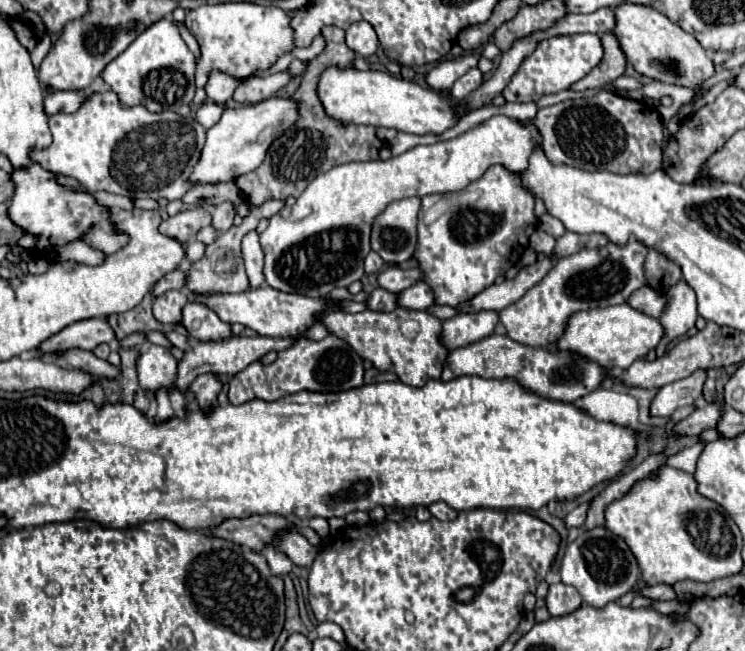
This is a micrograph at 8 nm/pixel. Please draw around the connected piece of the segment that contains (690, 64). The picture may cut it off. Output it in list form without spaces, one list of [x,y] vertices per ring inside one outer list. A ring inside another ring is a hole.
[[[621,2],[615,6],[615,28],[611,32],[617,36],[627,62],[635,68],[637,74],[679,86],[697,86],[715,74],[709,52],[703,50],[697,38],[651,6]]]

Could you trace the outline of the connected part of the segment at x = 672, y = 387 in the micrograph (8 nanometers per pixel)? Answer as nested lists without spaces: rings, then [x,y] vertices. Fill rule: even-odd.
[[[695,370],[687,378],[661,386],[657,396],[651,400],[649,414],[667,418],[679,408],[695,408],[697,400],[703,396],[705,378],[707,378],[705,370]]]

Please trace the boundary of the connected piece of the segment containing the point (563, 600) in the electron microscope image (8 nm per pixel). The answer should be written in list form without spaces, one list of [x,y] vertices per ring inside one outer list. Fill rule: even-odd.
[[[559,582],[549,586],[545,602],[551,616],[565,616],[567,612],[573,612],[575,608],[581,606],[581,596],[575,588]]]

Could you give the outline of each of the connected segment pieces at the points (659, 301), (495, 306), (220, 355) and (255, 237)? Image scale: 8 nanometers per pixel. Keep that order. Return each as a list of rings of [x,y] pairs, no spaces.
[[[643,286],[639,290],[635,290],[629,298],[627,298],[627,304],[647,316],[653,316],[653,318],[659,318],[663,308],[665,308],[665,296],[659,296],[657,292],[651,292],[651,288]]]
[[[545,256],[545,260],[541,260],[541,262],[529,264],[523,270],[519,270],[519,274],[515,278],[491,284],[485,290],[481,290],[479,294],[475,294],[471,300],[461,302],[457,306],[457,312],[459,314],[473,314],[473,312],[481,312],[481,310],[501,312],[509,304],[517,302],[531,286],[535,286],[551,270],[553,264],[555,264],[555,260],[551,256]]]
[[[233,336],[229,340],[221,340],[221,342],[195,342],[189,340],[183,358],[177,364],[177,380],[175,380],[175,388],[185,392],[189,388],[189,384],[205,372],[213,372],[213,374],[227,374],[227,376],[235,376],[237,372],[241,372],[243,368],[247,368],[251,362],[257,362],[261,356],[265,356],[271,350],[287,350],[295,344],[297,338],[267,338],[267,336]]]
[[[255,230],[243,236],[241,258],[245,264],[245,272],[249,276],[251,288],[259,288],[265,280],[263,280],[263,254],[259,252],[259,234]]]

